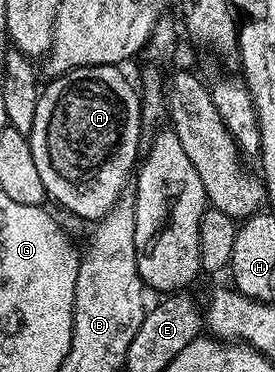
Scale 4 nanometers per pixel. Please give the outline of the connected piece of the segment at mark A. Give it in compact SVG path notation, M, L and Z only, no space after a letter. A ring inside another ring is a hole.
M88 65L73 69L62 77L52 78L49 86L40 90L35 107L35 123L27 135L35 168L39 170L39 179L43 179L46 194L52 200L54 197L67 212L90 223L106 217L114 205L122 200L125 180L128 177L130 180L142 152L142 98L121 72L115 65Z

